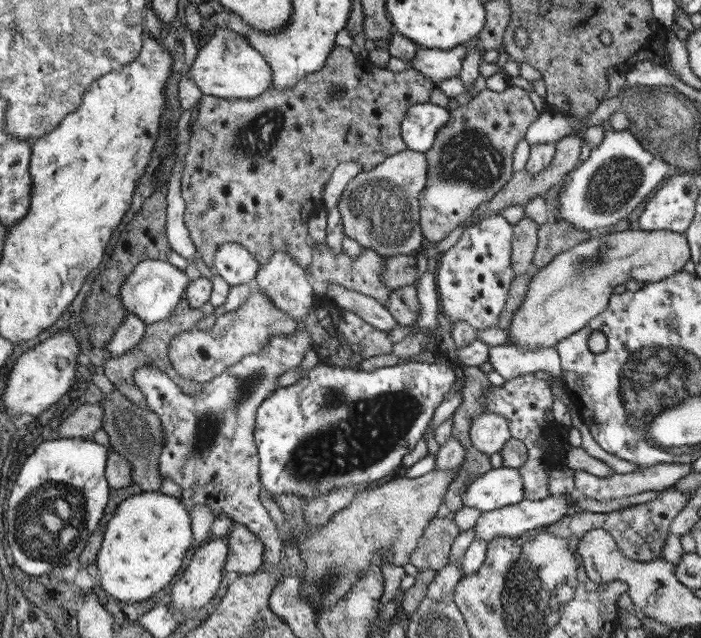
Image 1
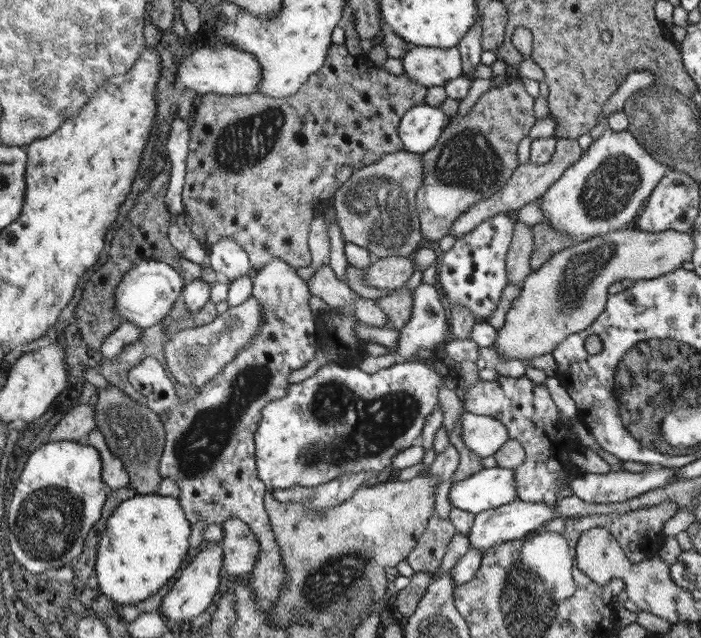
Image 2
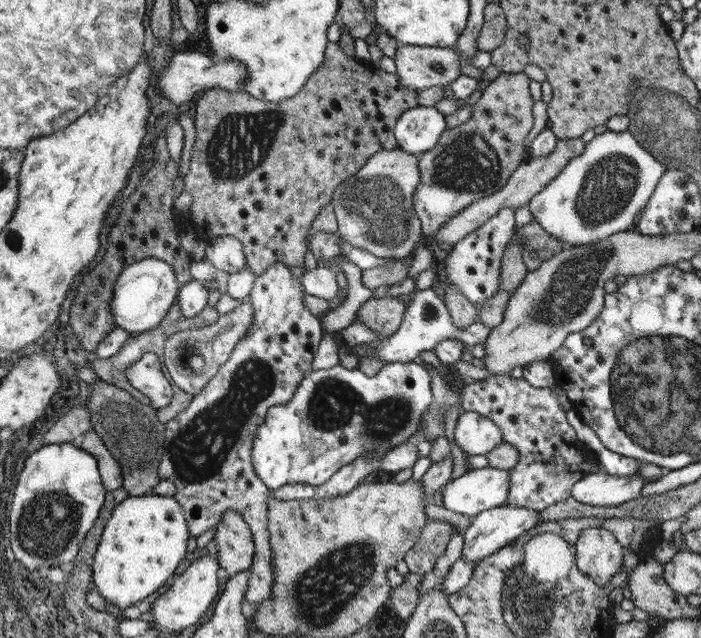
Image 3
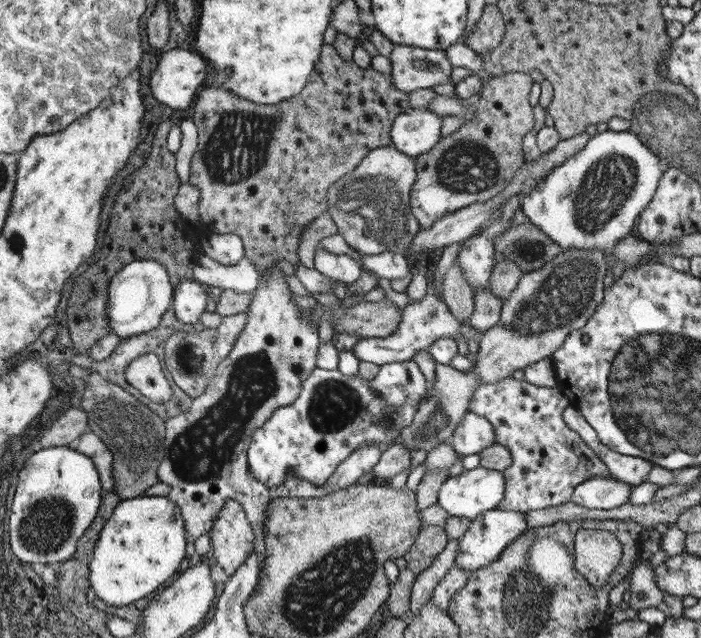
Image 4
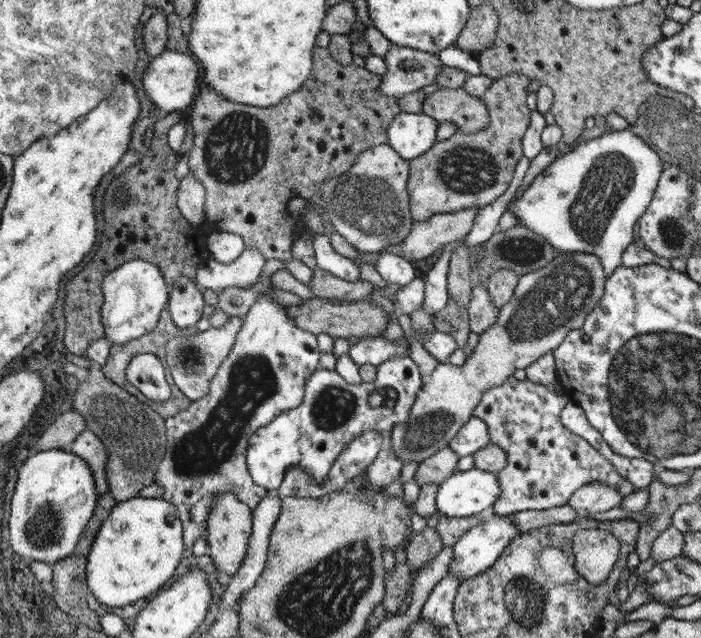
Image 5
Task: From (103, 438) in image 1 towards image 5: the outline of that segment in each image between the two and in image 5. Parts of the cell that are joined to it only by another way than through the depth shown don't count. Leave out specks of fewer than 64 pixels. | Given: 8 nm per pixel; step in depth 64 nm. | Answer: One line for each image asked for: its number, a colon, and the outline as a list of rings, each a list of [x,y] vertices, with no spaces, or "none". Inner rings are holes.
2: [[[89,432],[83,440],[83,444],[91,444],[99,450],[99,456],[101,456],[101,464],[103,464],[103,482],[113,488],[113,490],[121,490],[121,488],[127,488],[129,486],[129,472],[127,468],[123,468],[123,462],[111,454],[111,450],[107,448],[107,442],[105,442],[105,436],[103,432]]]
3: [[[93,430],[83,434],[81,440],[77,440],[75,444],[95,456],[99,476],[101,476],[101,482],[103,482],[105,490],[111,492],[111,490],[119,490],[123,486],[123,472],[119,468],[119,462],[111,456],[111,452],[105,448],[103,440]]]
4: [[[85,432],[81,434],[75,442],[73,448],[83,452],[85,456],[89,456],[95,464],[95,472],[99,472],[99,480],[101,480],[101,488],[105,492],[111,492],[115,488],[115,476],[113,476],[113,456],[107,450],[107,446],[101,442],[101,438],[93,432]]]
5: [[[85,430],[71,442],[71,446],[67,450],[73,452],[75,456],[81,456],[89,464],[89,470],[95,476],[97,494],[105,494],[109,490],[109,484],[107,484],[109,454],[107,454],[103,442],[93,432]]]

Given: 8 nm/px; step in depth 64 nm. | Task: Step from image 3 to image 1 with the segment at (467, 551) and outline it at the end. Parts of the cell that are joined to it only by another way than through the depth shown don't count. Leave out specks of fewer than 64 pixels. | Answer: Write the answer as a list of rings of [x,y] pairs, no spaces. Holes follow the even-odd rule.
[[[563,492],[563,494],[549,494],[541,500],[521,500],[519,504],[511,504],[507,508],[495,510],[495,512],[483,512],[481,518],[477,518],[475,524],[475,540],[491,542],[495,538],[519,538],[525,532],[533,532],[535,528],[547,528],[555,522],[561,522],[565,516],[571,516],[577,512],[575,508],[575,494]]]

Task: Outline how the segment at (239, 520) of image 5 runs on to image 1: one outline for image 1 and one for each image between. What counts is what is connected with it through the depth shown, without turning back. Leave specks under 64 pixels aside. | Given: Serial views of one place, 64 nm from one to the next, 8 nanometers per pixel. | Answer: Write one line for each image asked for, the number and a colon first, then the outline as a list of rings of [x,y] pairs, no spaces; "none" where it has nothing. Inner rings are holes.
1: [[[231,524],[229,528],[229,542],[231,542],[231,554],[227,556],[227,572],[237,572],[239,576],[255,574],[261,570],[267,546],[263,546],[263,540],[257,538],[247,526],[243,524]]]
2: [[[231,518],[223,524],[223,570],[233,576],[247,576],[255,570],[259,562],[259,538],[249,530],[249,524],[243,520]]]
3: [[[225,512],[223,520],[215,526],[215,542],[211,546],[219,556],[219,566],[229,574],[235,576],[239,572],[247,572],[255,558],[255,540],[251,534],[249,524],[237,512]]]
4: [[[235,500],[221,508],[211,532],[211,552],[217,566],[231,578],[255,552],[255,534],[243,506]]]

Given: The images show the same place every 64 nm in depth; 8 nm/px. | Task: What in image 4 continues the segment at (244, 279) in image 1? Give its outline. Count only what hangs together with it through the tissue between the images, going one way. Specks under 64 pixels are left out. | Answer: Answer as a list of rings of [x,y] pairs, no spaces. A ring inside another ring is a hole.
[[[211,234],[203,242],[203,254],[219,262],[223,268],[235,266],[245,256],[243,242],[237,234]]]

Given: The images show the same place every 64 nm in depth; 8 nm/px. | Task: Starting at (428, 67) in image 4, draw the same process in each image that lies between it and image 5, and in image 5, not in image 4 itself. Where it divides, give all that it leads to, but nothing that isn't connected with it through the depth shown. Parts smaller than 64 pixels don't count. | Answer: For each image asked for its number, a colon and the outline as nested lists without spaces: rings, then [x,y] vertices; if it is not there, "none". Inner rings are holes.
5: [[[391,46],[383,56],[387,72],[381,76],[381,90],[391,96],[411,94],[423,86],[435,84],[443,72],[439,54],[431,54],[405,46]]]

